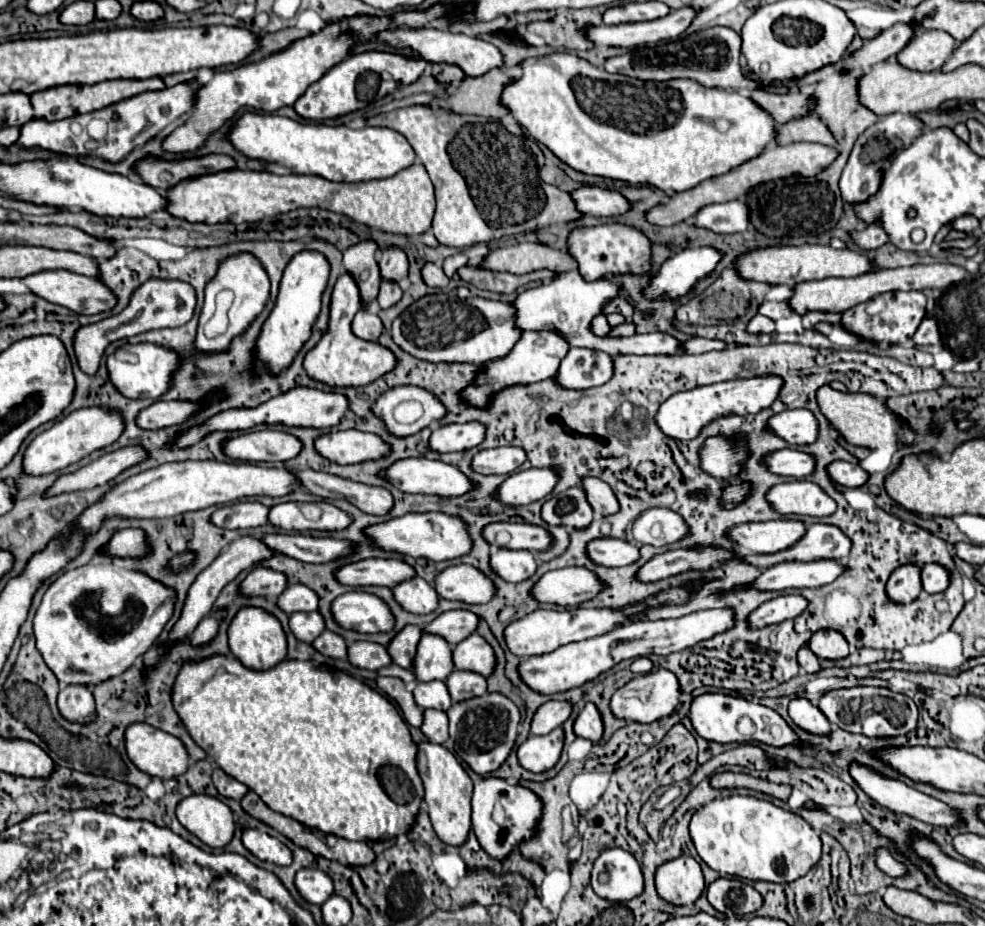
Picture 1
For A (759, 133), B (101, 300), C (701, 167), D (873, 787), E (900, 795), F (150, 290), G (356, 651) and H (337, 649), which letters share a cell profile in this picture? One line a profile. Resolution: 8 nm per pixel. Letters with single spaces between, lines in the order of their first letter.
A C
B
D E
F
G
H

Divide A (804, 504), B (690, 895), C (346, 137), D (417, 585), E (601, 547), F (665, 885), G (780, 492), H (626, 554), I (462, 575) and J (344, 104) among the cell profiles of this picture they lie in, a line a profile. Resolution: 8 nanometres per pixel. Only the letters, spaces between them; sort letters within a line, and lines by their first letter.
A G
B F
C
D
E H
I
J

